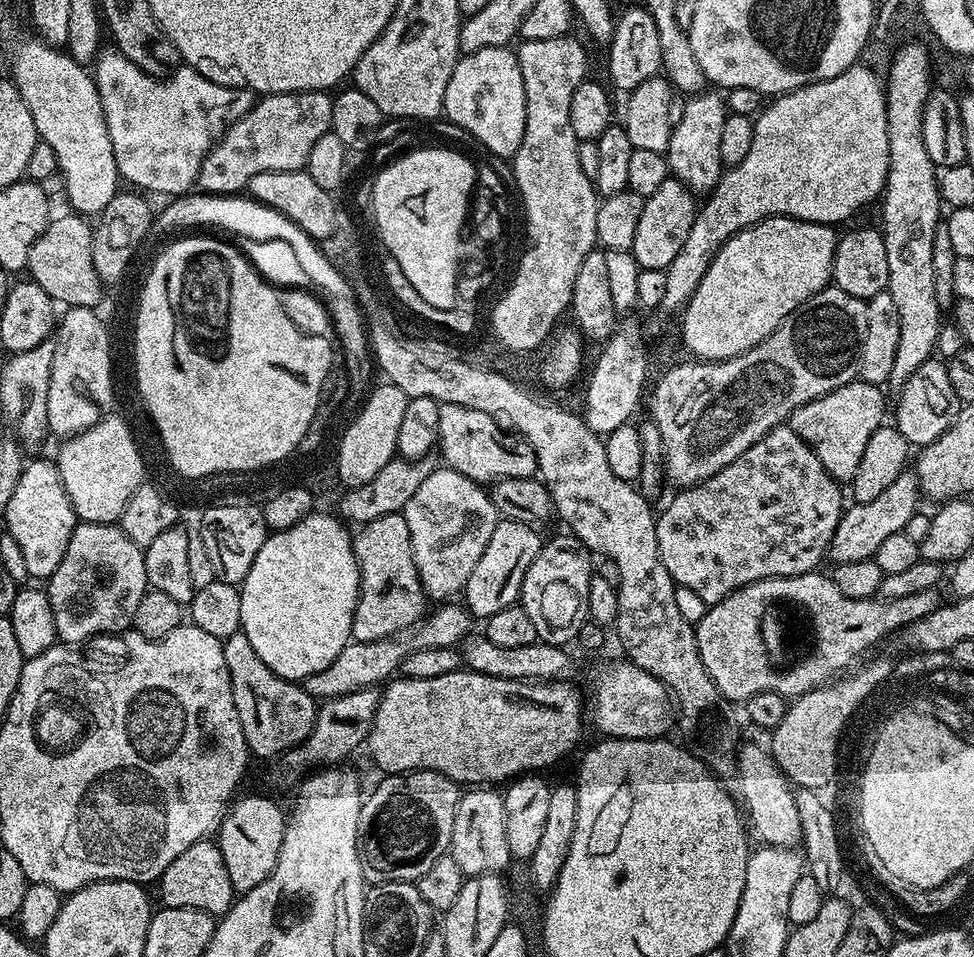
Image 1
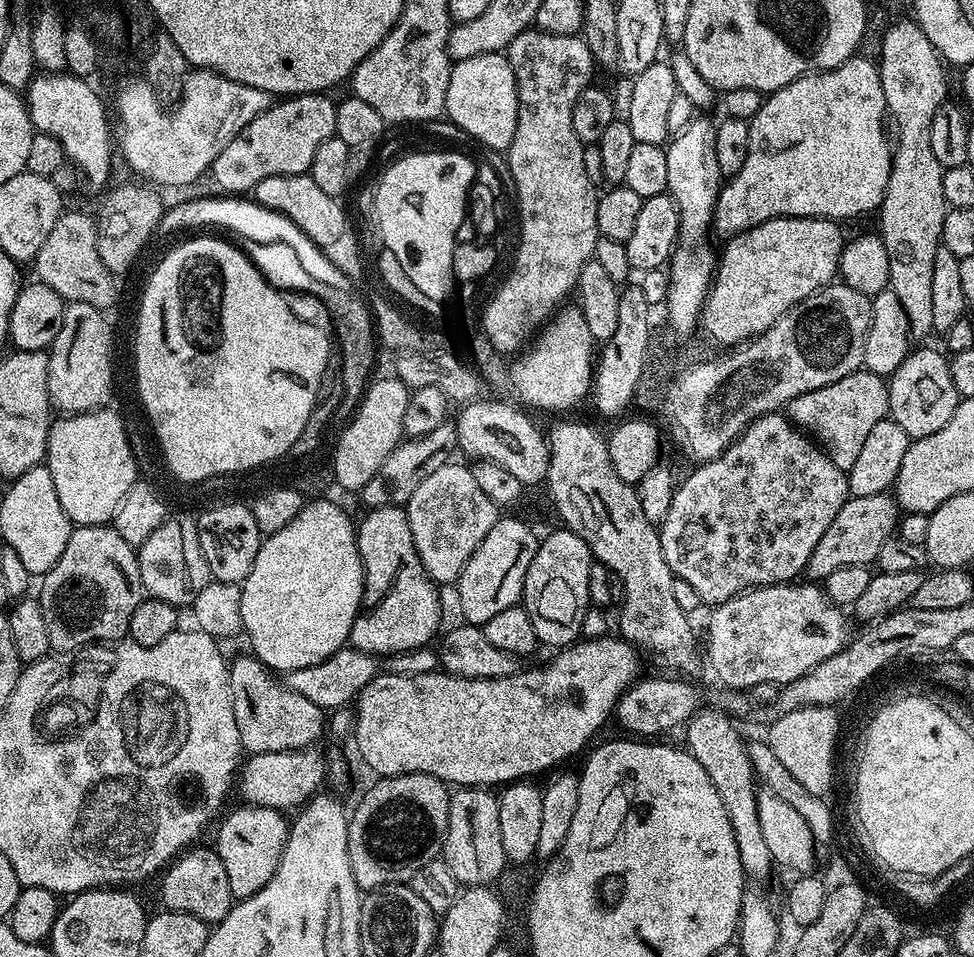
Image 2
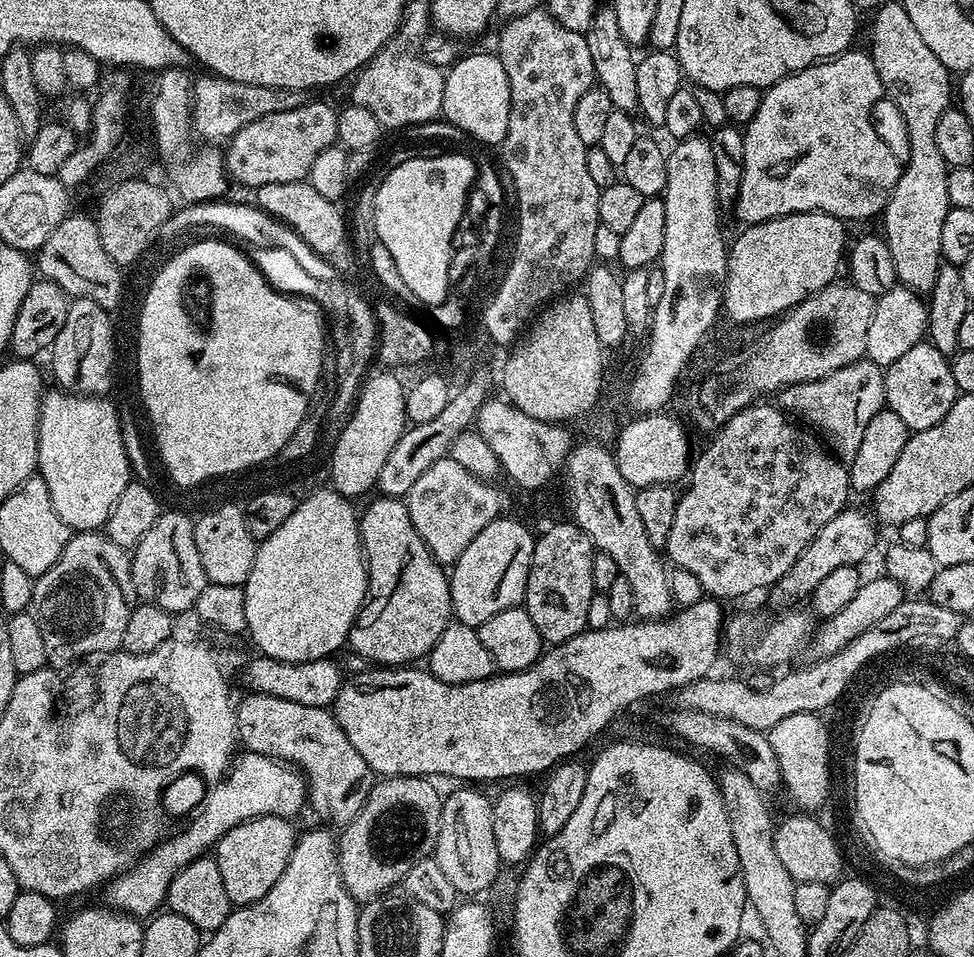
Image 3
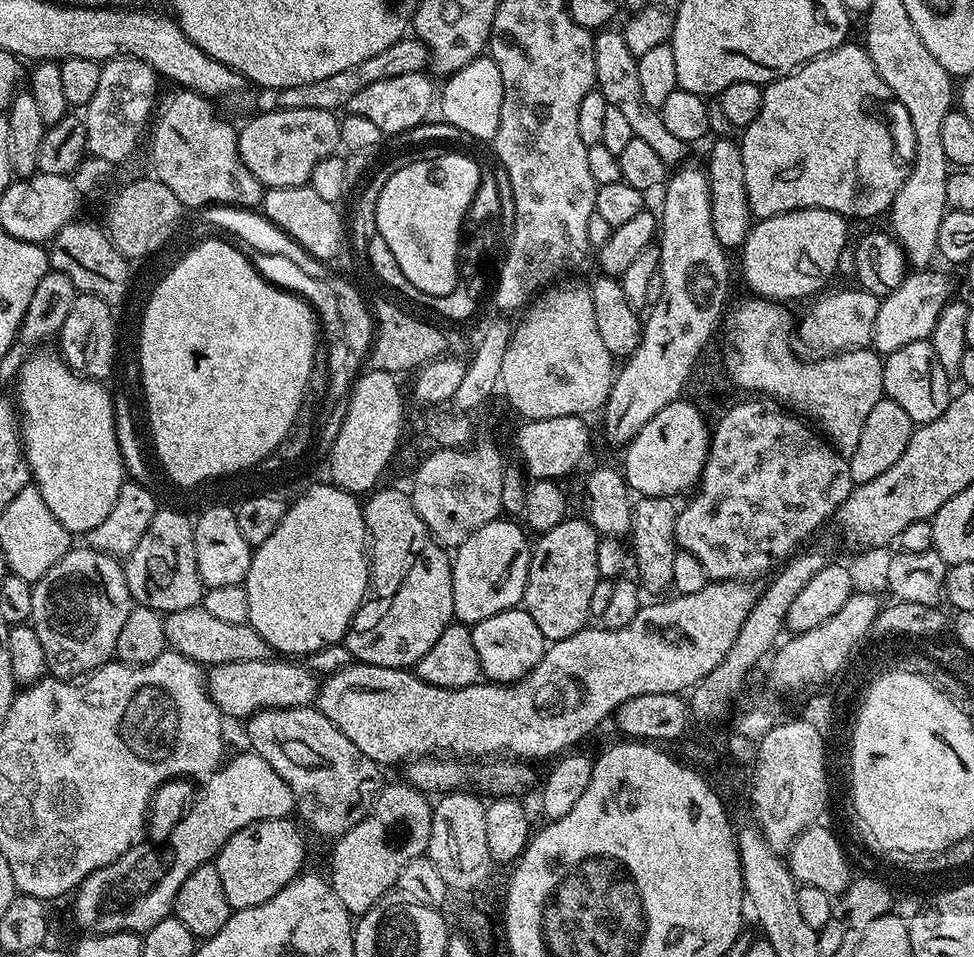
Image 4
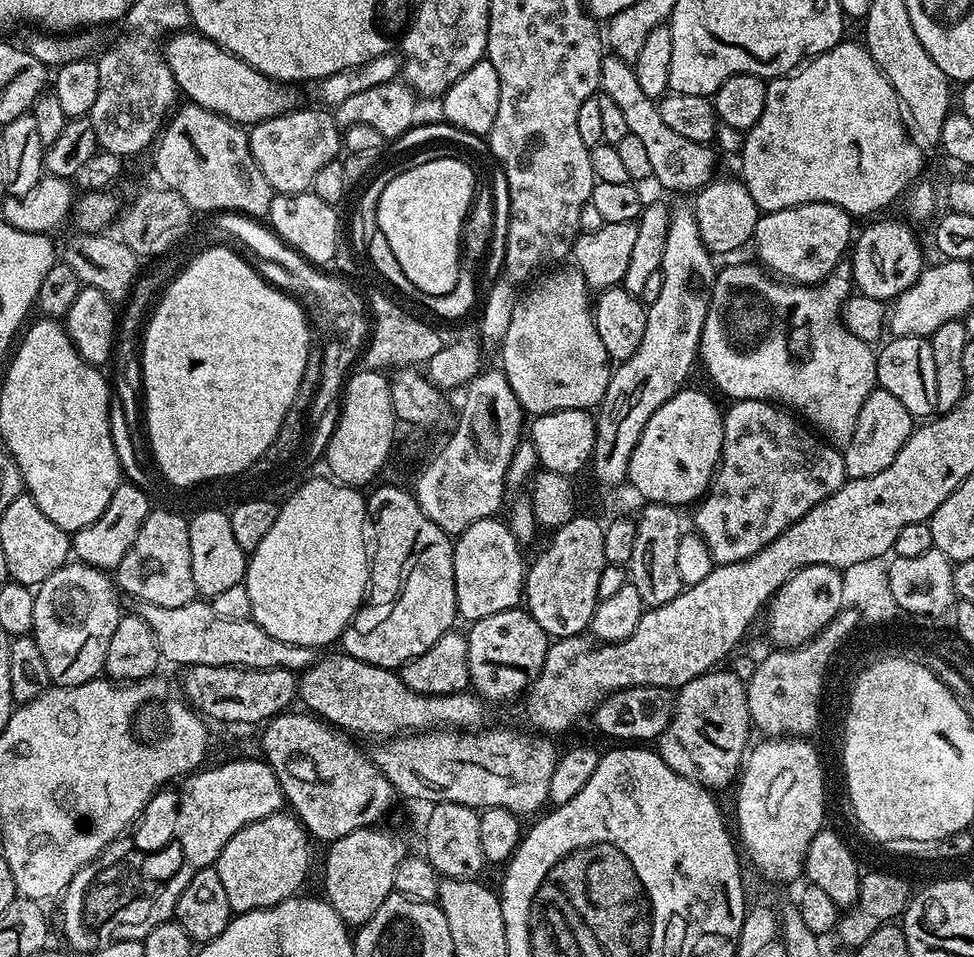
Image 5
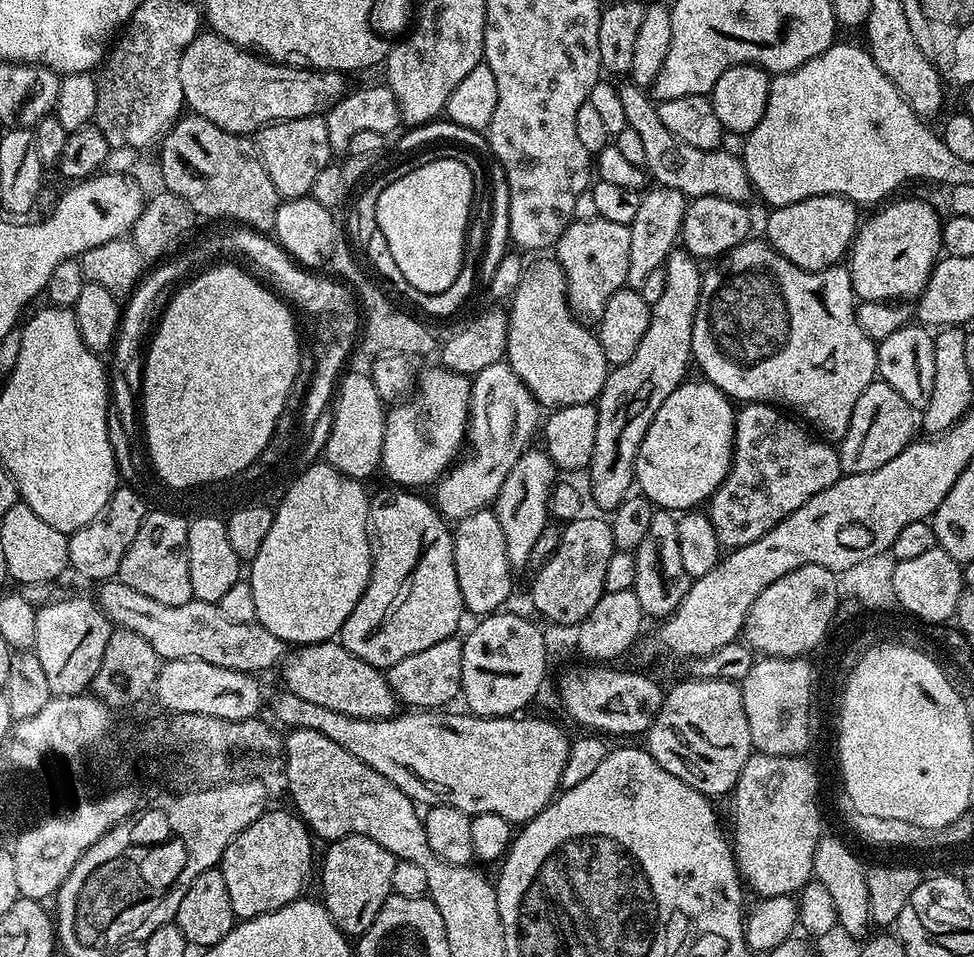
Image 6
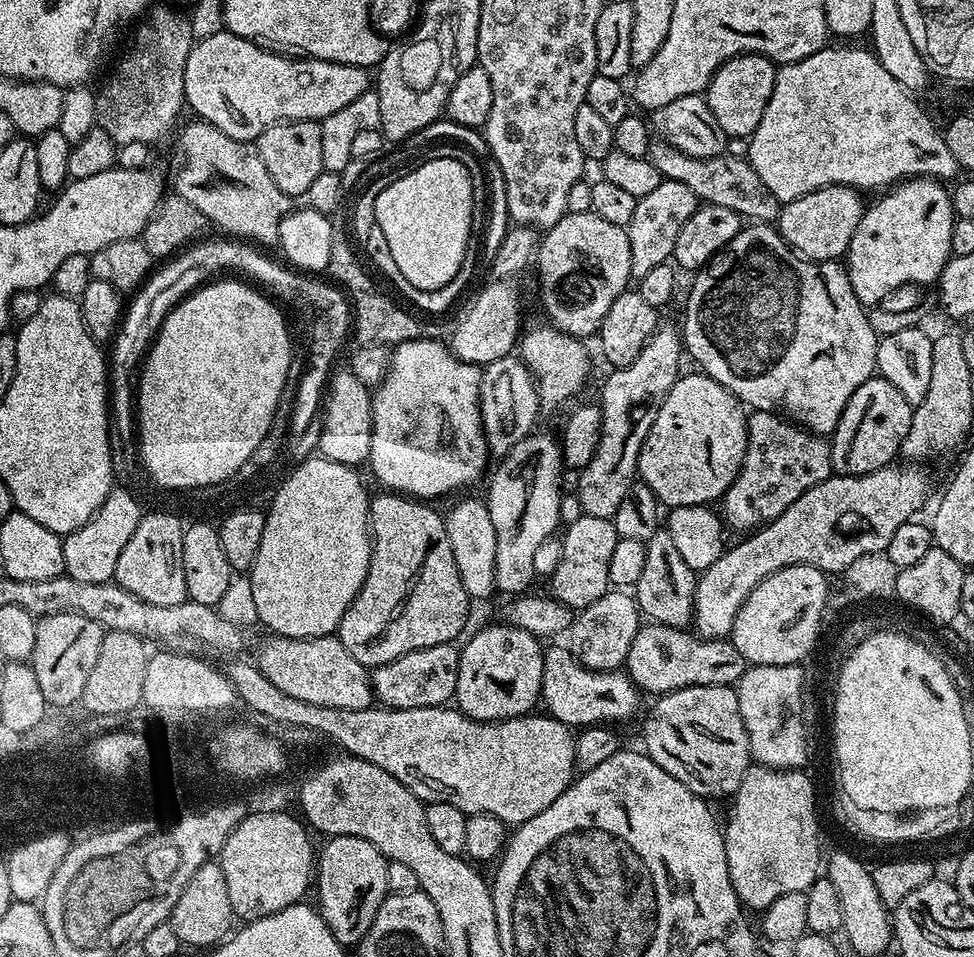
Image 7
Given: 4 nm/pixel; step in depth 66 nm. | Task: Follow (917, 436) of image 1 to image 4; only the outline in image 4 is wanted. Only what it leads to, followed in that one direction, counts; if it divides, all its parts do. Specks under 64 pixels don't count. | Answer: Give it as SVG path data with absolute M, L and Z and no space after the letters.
M931 339L915 340L898 350L887 353L884 362L884 396L898 402L906 414L910 414L913 425L919 426L934 422L942 410L946 410L950 399L948 380L950 373L942 370L942 362L938 362L938 354L934 350Z

